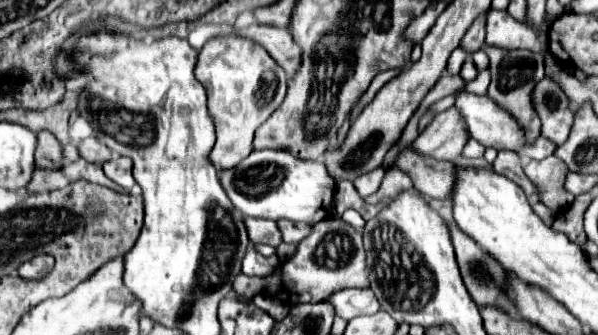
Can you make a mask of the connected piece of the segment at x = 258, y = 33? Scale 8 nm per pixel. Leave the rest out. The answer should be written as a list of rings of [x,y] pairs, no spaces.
[[[252,25],[248,29],[236,31],[236,35],[260,43],[272,55],[272,59],[286,71],[288,77],[294,77],[294,73],[298,71],[302,51],[298,49],[298,45],[294,45],[294,39],[290,37],[288,29],[278,29],[270,25]]]

